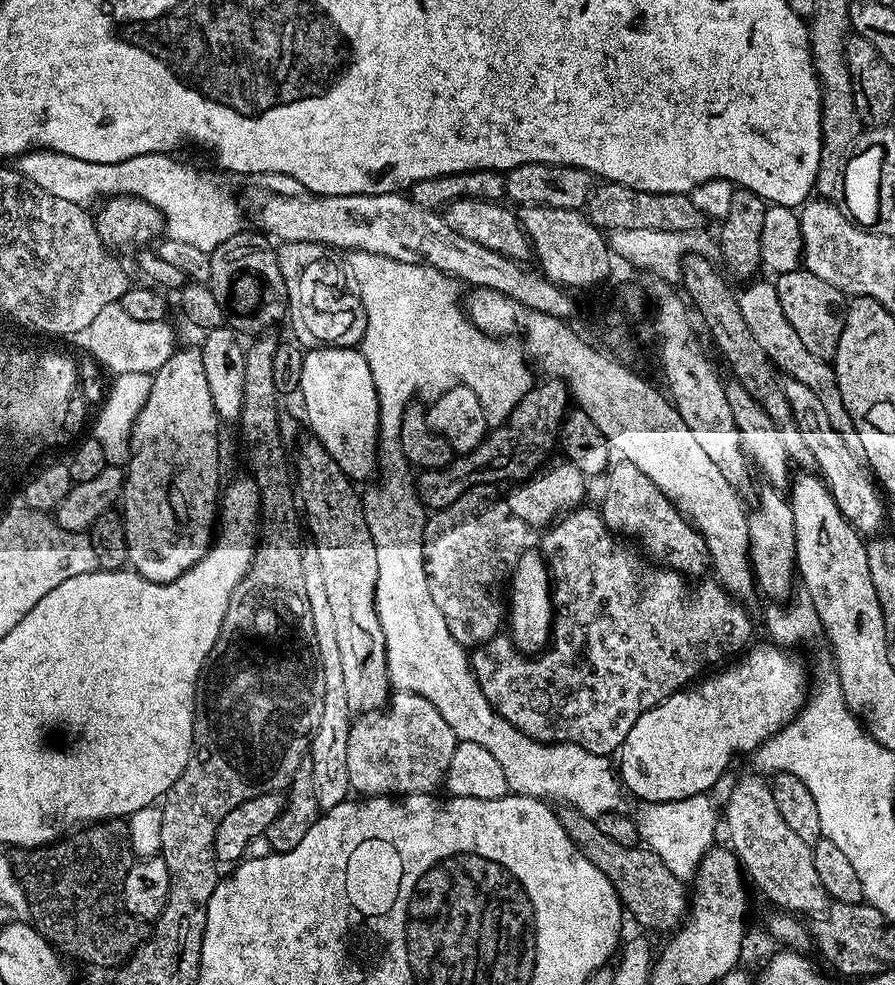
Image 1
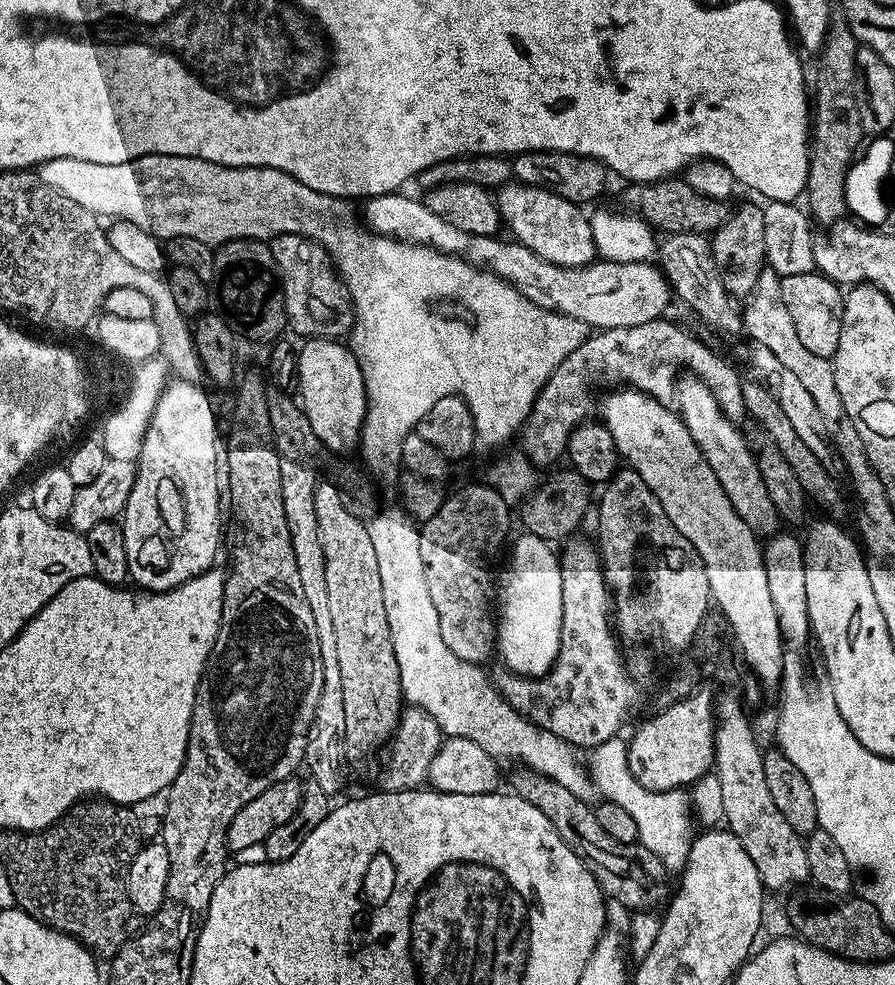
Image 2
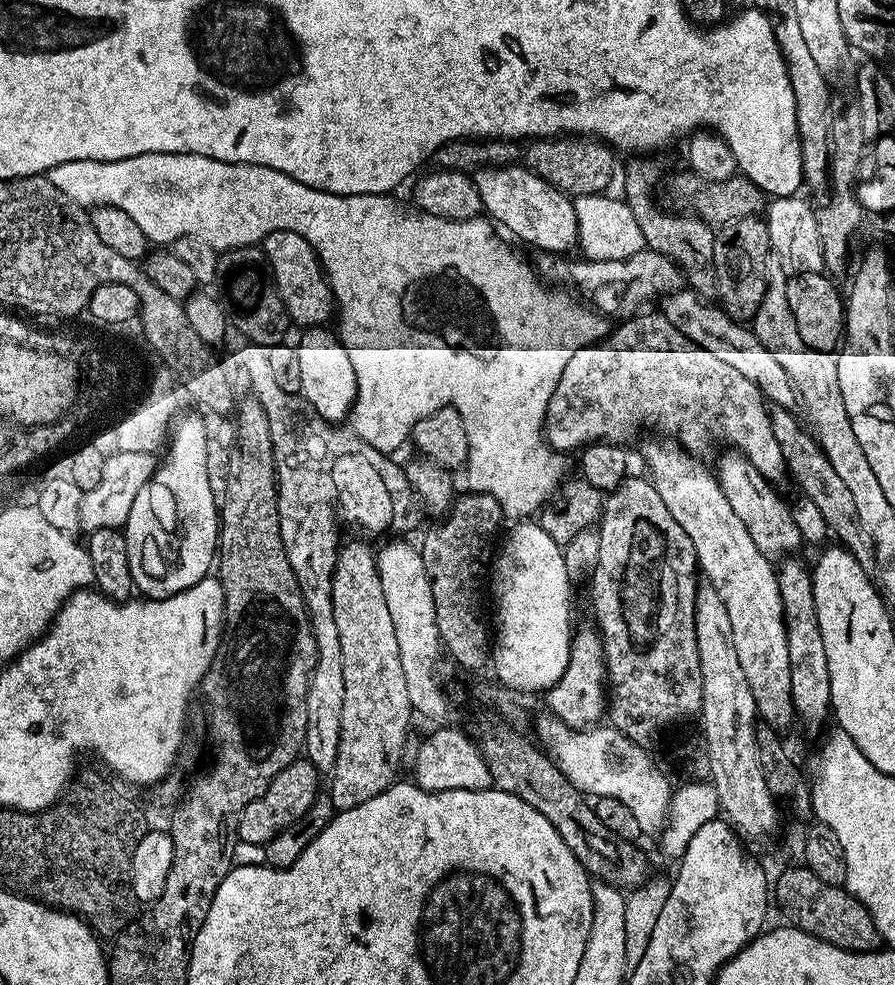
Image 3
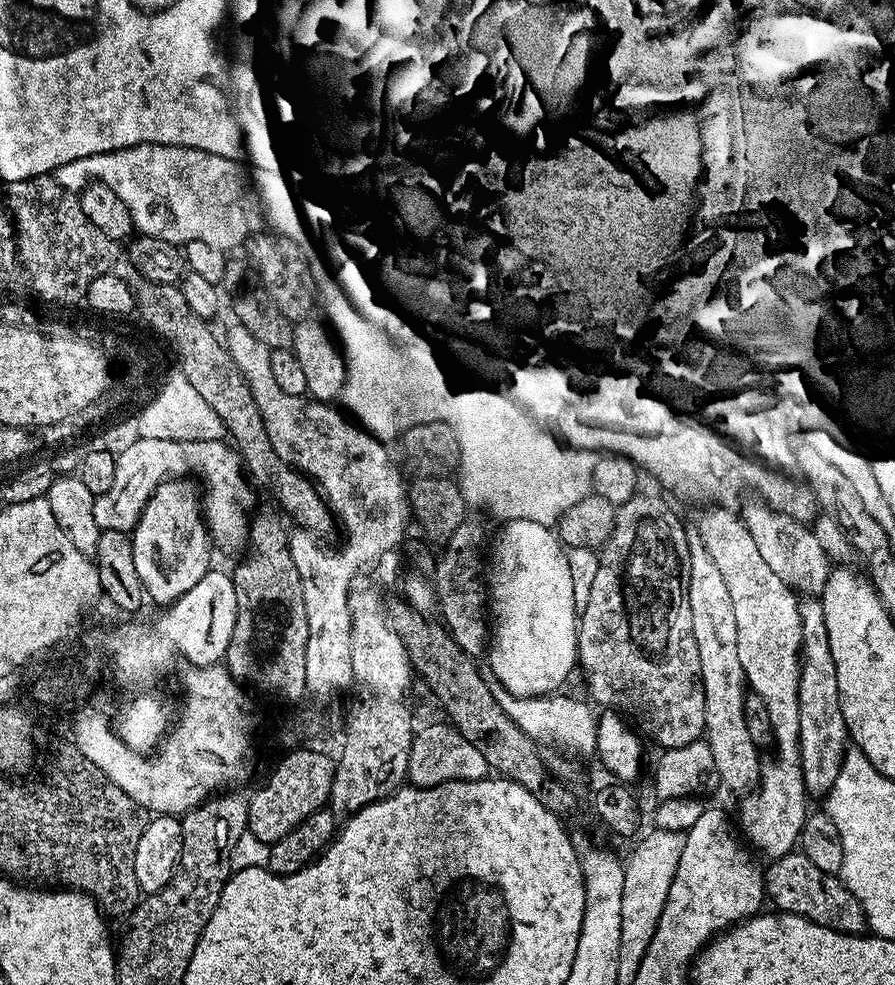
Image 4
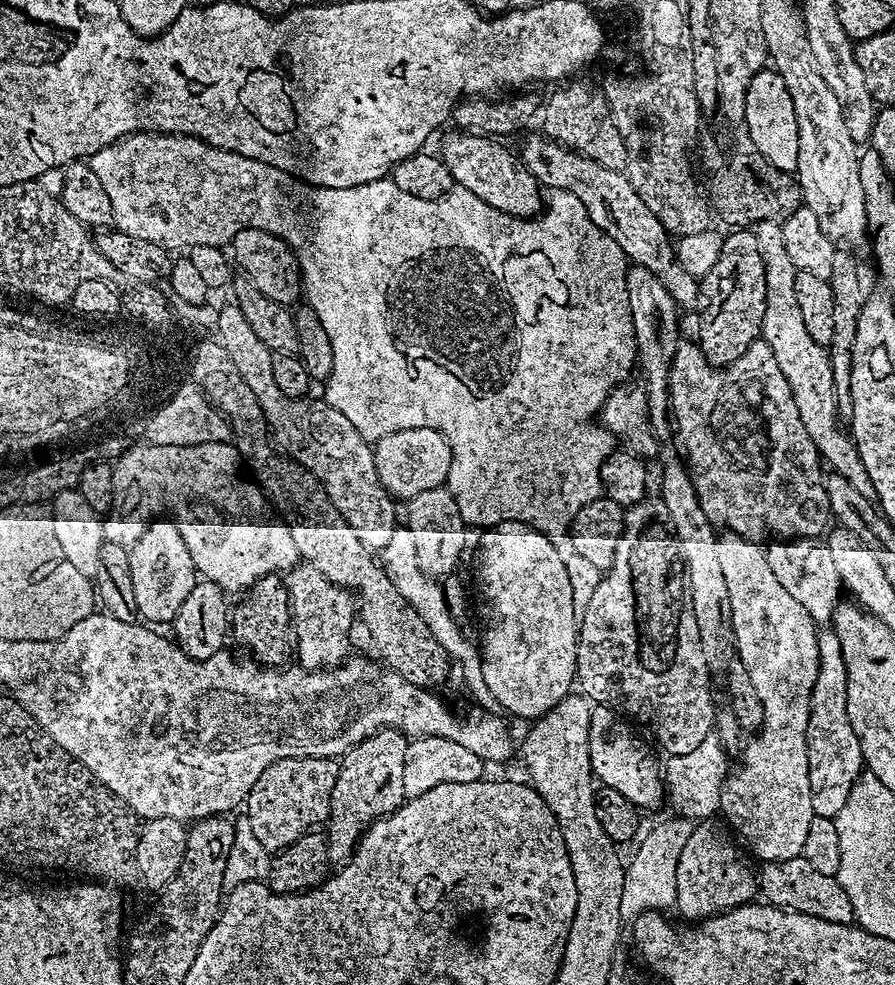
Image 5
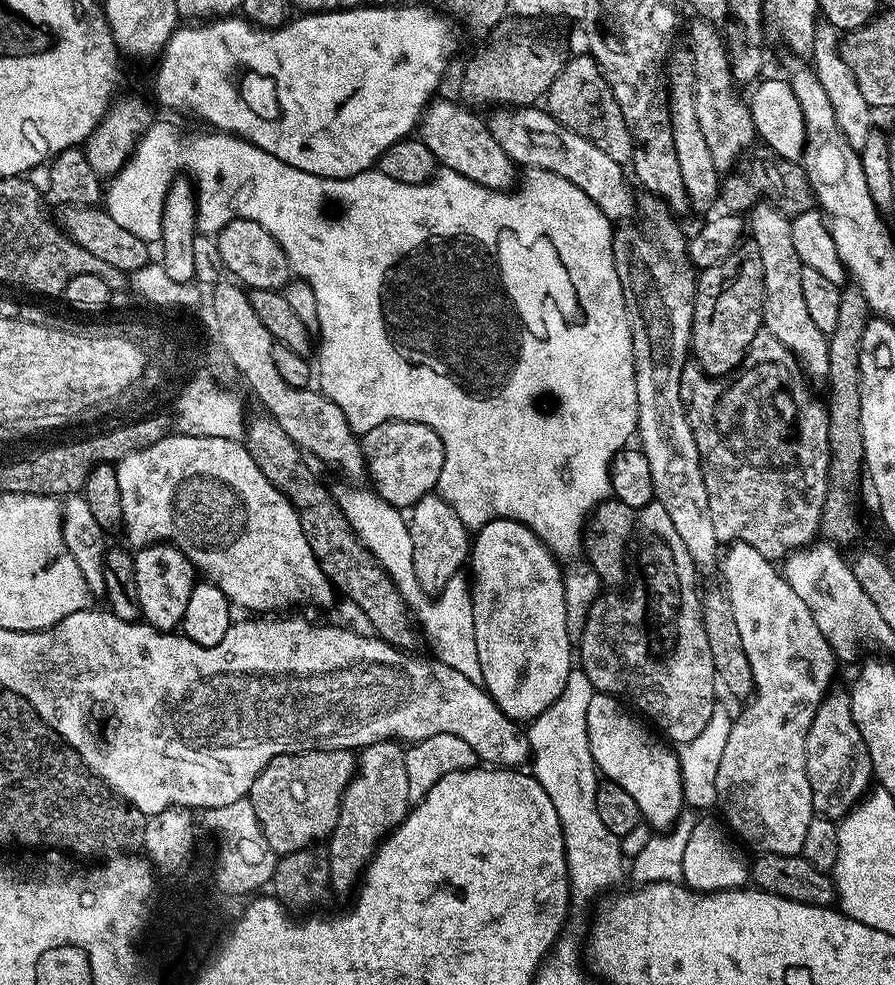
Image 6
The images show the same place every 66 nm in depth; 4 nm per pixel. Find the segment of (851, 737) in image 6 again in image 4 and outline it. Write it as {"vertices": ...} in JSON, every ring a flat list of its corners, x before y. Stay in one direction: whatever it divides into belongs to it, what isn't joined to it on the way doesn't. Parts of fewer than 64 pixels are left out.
{"vertices":[[804,598,799,601,802,622,800,647,800,686,798,710,800,718,800,765,804,771,804,784,809,797,827,797,844,765,845,753,850,748,846,718,842,718,842,702,838,698,838,670,834,670,834,654,830,654,830,638,826,634,826,618,819,599]]}

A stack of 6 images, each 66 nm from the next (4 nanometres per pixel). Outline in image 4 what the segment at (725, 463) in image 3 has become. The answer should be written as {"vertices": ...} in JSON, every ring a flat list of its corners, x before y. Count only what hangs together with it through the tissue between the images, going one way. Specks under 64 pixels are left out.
{"vertices":[[751,499,744,504,742,519,766,566,770,566,770,570,774,570,774,574,778,574,778,578,782,578,793,592,808,598,815,597,821,591,822,578,827,577,830,571,830,561,818,538,814,538,811,527,774,510,765,500]]}

